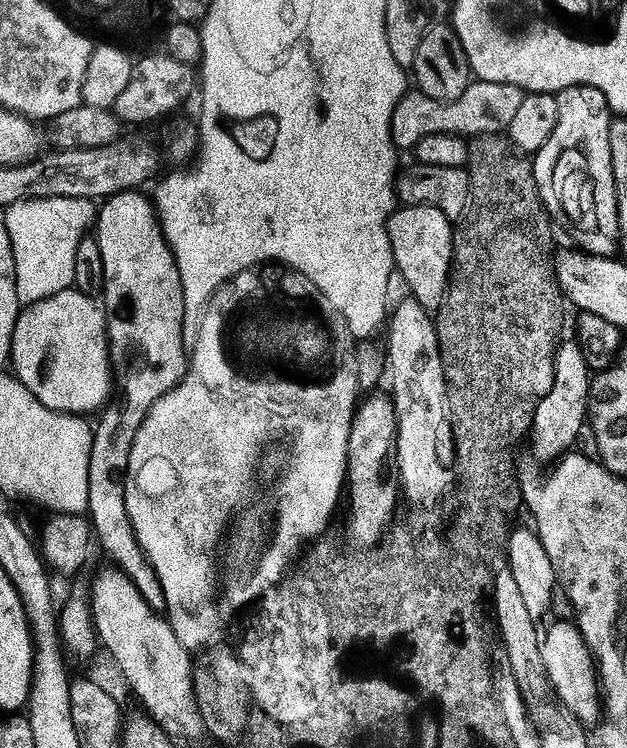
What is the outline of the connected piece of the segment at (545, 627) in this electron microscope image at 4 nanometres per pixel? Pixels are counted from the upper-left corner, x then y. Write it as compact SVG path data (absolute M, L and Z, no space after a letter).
M513 527L506 537L508 560L506 567L514 574L514 582L518 582L518 590L522 590L522 598L526 601L526 611L538 627L538 654L542 654L542 662L546 666L546 674L550 678L556 696L585 725L595 725L602 716L602 697L596 674L596 662L591 650L586 646L579 628L571 619L548 620L548 607L552 604L552 591L558 585L554 566L550 566L550 558L546 558L546 550L536 537L531 527Z

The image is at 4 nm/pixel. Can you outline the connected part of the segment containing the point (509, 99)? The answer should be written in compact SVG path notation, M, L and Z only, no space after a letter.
M473 79L465 92L452 101L438 101L419 90L405 91L392 115L392 143L397 149L415 149L426 134L454 134L465 138L507 133L511 120L526 95L523 88Z

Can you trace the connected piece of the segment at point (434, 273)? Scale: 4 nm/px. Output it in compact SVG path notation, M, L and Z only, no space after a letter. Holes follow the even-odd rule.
M426 204L415 206L400 206L388 217L388 241L392 247L392 259L395 267L404 276L412 272L412 259L416 252L420 252L420 261L416 264L416 276L420 280L432 280L428 284L430 291L436 298L443 297L446 281L450 271L452 258L453 225L449 219L438 209L428 207ZM421 224L420 232L416 227Z

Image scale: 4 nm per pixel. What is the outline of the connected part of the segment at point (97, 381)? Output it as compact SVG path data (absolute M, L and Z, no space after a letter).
M76 287L62 289L58 294L50 294L33 304L25 304L16 315L10 368L22 386L26 386L26 390L30 390L30 394L42 402L42 406L50 406L50 410L59 412L99 413L113 395L114 372L112 376L111 363L106 313L93 297L82 294Z

